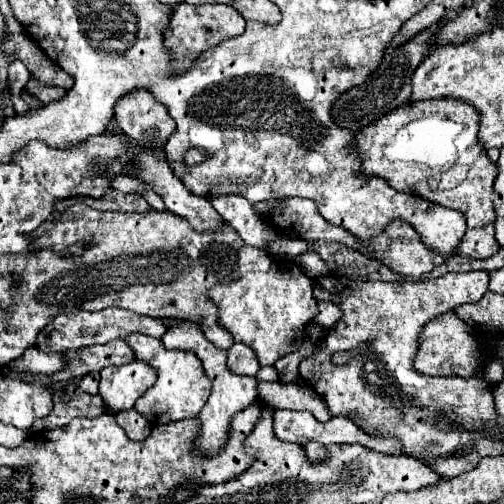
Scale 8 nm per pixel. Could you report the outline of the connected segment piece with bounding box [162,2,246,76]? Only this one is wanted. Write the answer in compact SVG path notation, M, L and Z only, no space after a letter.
M180 2L170 18L170 24L162 30L164 34L164 46L168 48L170 56L172 56L172 76L178 76L182 72L186 72L194 60L198 58L198 54L214 48L216 44L230 40L234 36L240 36L244 32L244 18L232 8L232 6L224 6L224 4L204 4L204 6L192 6L186 2Z

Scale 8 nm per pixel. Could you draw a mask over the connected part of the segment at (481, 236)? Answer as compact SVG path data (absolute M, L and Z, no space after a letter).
M482 226L482 228L468 230L456 252L462 256L484 260L494 256L498 250L500 250L500 244L494 238L494 226Z

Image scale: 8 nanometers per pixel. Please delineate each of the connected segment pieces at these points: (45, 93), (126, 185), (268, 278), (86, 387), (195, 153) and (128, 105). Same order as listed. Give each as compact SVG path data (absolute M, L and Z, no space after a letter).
M30 76L30 80L28 80L28 84L26 84L26 90L28 90L28 94L32 94L34 98L38 98L38 100L44 102L44 104L48 104L48 102L52 102L52 100L60 100L60 98L66 94L64 88L46 86L46 84L38 82L38 80L32 78L32 76Z
M118 176L112 184L112 188L120 190L120 192L130 192L130 194L136 194L136 192L142 192L142 190L150 190L152 186L146 184L146 182L140 182L138 178L132 178L132 176Z
M274 260L270 272L246 274L230 284L216 284L208 294L220 308L220 324L236 342L254 348L260 366L270 366L274 360L302 346L304 328L318 314L312 286L312 278L308 278L294 260Z
M92 372L92 374L86 374L82 380L80 380L80 388L88 394L98 394L98 380L100 380L100 374L98 372Z
M190 148L186 154L184 154L184 164L190 168L190 166L196 166L200 162L206 160L206 152L198 150L198 148Z
M136 88L120 98L114 106L114 118L120 130L130 138L144 138L150 128L156 128L160 144L166 144L168 136L176 130L166 106L154 100L152 92L144 88Z

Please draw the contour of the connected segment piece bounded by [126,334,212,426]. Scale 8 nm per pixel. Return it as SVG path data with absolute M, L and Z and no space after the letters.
M128 334L126 342L134 350L136 360L146 362L158 374L156 384L148 388L148 392L142 394L142 398L136 400L134 410L140 412L152 426L198 416L212 390L210 378L202 372L200 358L190 350L166 350L158 338L144 336L144 334Z

